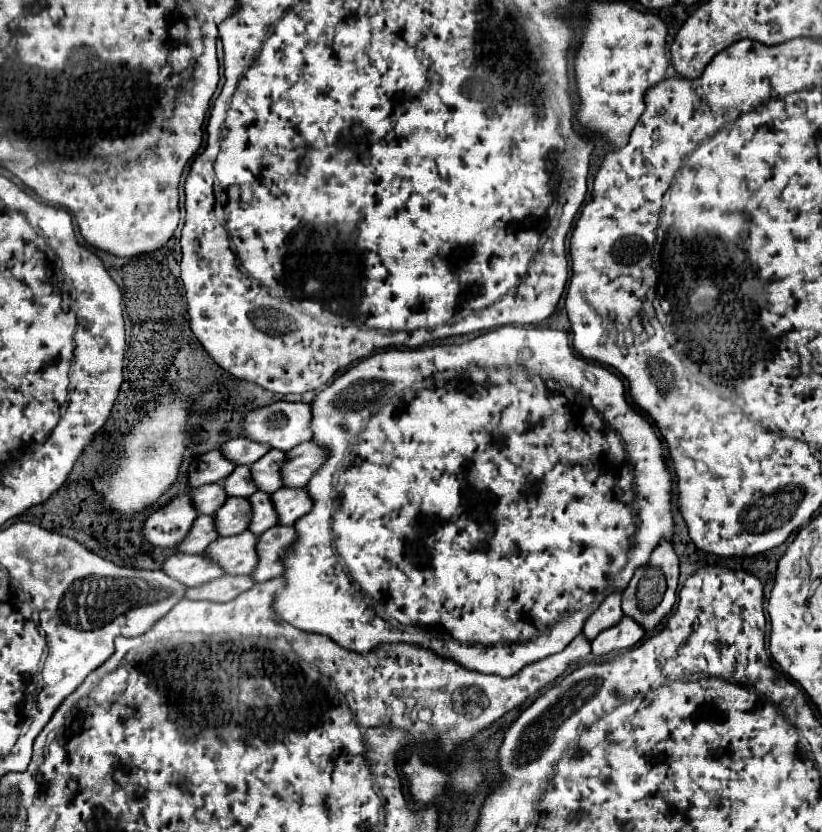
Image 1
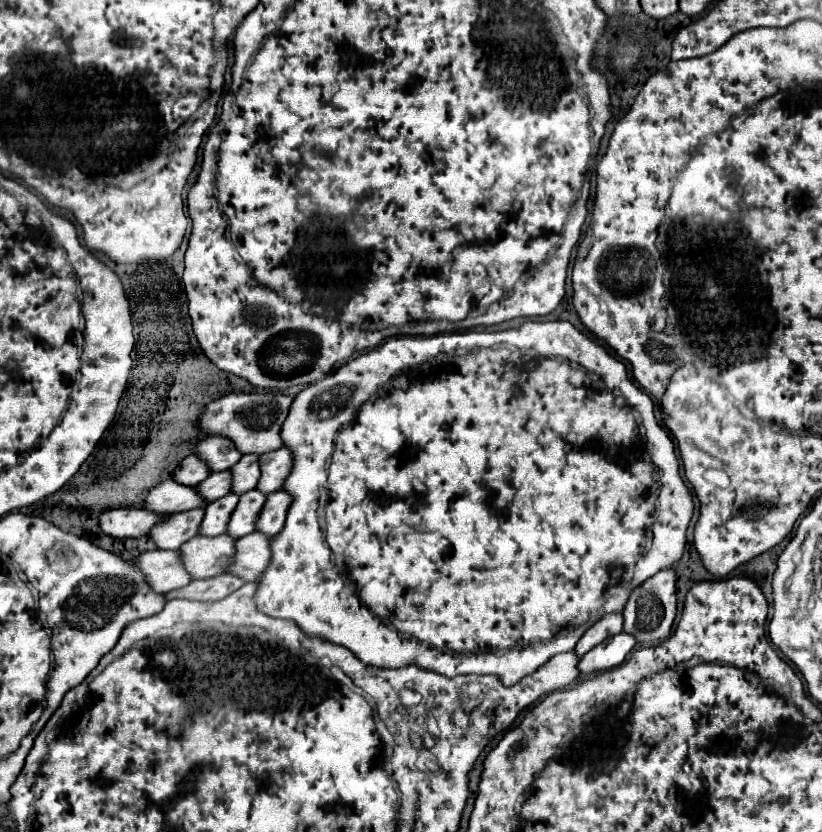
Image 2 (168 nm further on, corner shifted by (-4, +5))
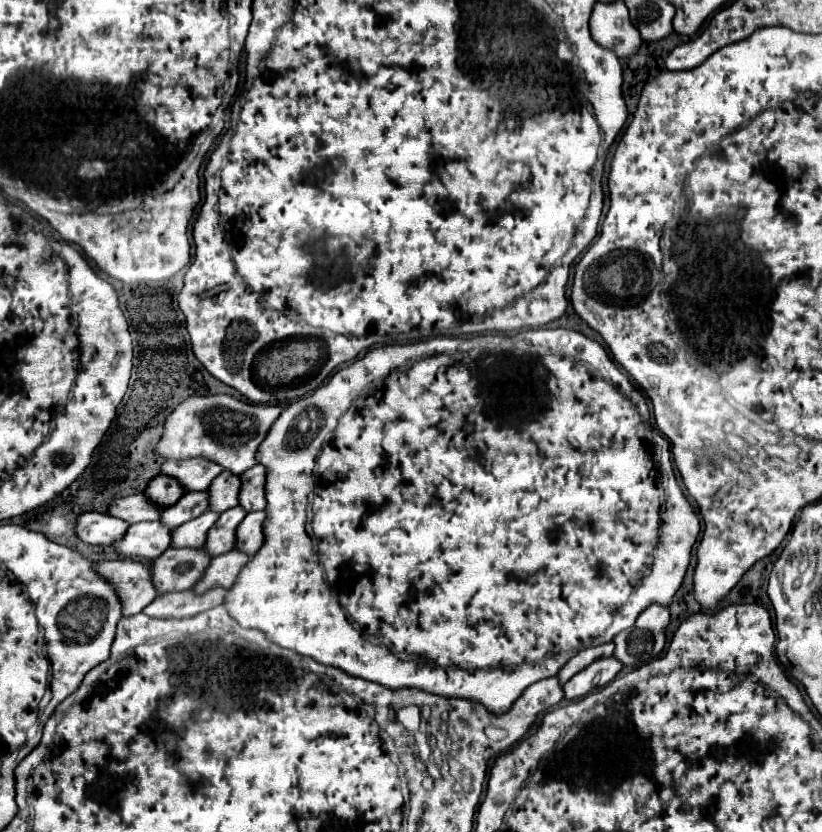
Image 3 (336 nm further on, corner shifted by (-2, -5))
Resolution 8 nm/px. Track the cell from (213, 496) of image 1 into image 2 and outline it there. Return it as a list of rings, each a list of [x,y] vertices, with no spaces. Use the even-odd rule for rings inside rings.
[[[174,480],[158,484],[146,498],[146,508],[160,514],[176,514],[192,508],[206,508],[208,502],[192,486],[178,484]]]

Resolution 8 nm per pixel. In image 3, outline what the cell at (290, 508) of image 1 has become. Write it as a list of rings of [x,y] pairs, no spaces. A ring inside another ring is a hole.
[[[266,512],[246,514],[246,518],[242,520],[242,526],[238,526],[238,546],[234,548],[246,552],[248,556],[254,556],[264,542],[264,534],[262,534],[264,520],[266,520]]]

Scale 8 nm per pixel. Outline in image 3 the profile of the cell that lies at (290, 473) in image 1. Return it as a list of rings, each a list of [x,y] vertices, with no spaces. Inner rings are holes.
[[[256,464],[254,468],[240,474],[240,478],[242,478],[242,490],[240,490],[240,496],[238,496],[240,506],[246,512],[264,510],[266,508],[266,498],[264,498],[266,470],[264,470],[264,466]]]

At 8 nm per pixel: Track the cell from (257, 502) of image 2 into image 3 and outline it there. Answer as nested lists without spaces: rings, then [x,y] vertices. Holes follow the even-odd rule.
[[[240,506],[222,512],[218,522],[212,526],[210,534],[206,536],[206,546],[204,546],[206,554],[210,554],[214,558],[218,554],[230,552],[236,544],[236,528],[244,516],[246,516],[246,512]]]

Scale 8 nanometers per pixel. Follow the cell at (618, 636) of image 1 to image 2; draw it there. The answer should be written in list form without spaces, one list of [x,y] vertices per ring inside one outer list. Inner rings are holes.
[[[620,632],[608,640],[604,640],[602,644],[594,646],[590,652],[586,652],[580,660],[580,672],[582,674],[592,674],[596,670],[608,670],[614,666],[620,666],[628,652],[634,648],[636,640],[632,636],[628,636],[626,632]]]

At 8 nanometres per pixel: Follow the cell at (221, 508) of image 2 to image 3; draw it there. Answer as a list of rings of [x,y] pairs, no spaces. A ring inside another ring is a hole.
[[[216,512],[200,514],[198,518],[184,522],[184,526],[178,526],[172,530],[172,544],[174,548],[202,548],[206,542],[206,532],[210,526],[218,520]]]

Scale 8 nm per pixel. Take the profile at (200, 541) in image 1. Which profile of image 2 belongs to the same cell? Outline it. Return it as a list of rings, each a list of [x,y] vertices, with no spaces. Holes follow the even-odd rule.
[[[194,508],[188,512],[172,514],[168,516],[168,520],[152,528],[152,540],[158,548],[180,550],[184,542],[198,536],[202,518],[204,518],[204,508]]]

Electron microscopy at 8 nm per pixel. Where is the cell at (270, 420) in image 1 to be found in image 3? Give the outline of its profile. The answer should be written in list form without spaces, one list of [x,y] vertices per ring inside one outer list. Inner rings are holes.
[[[228,394],[214,396],[190,396],[180,402],[164,422],[162,438],[156,444],[156,454],[168,460],[206,458],[220,464],[232,474],[242,474],[256,466],[256,450],[266,438],[270,426],[280,416],[280,406],[252,404],[236,400]]]

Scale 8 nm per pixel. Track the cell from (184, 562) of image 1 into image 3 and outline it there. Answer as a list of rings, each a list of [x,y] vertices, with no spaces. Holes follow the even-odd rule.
[[[102,560],[92,562],[94,572],[114,586],[122,602],[122,616],[142,612],[156,596],[156,588],[150,580],[150,568],[136,560]]]

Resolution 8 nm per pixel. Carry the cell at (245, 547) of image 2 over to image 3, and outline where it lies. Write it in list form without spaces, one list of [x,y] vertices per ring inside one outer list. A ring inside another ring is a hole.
[[[230,550],[228,554],[214,556],[210,566],[206,566],[206,574],[202,574],[202,582],[198,582],[198,588],[194,588],[196,594],[202,594],[210,588],[230,588],[238,576],[238,572],[246,566],[250,556],[246,556],[240,550]]]

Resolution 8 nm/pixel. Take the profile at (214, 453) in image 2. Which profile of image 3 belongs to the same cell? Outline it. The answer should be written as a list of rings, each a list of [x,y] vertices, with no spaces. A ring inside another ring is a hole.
[[[190,458],[190,460],[166,460],[160,466],[160,474],[178,478],[186,492],[206,490],[210,482],[222,472],[222,466],[204,460],[204,458]]]

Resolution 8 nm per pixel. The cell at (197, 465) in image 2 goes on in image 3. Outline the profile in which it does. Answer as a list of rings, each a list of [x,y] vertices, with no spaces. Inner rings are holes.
[[[156,476],[148,488],[144,490],[146,498],[150,498],[150,502],[158,502],[160,506],[172,506],[174,502],[180,500],[180,496],[184,496],[184,488],[168,476]]]

